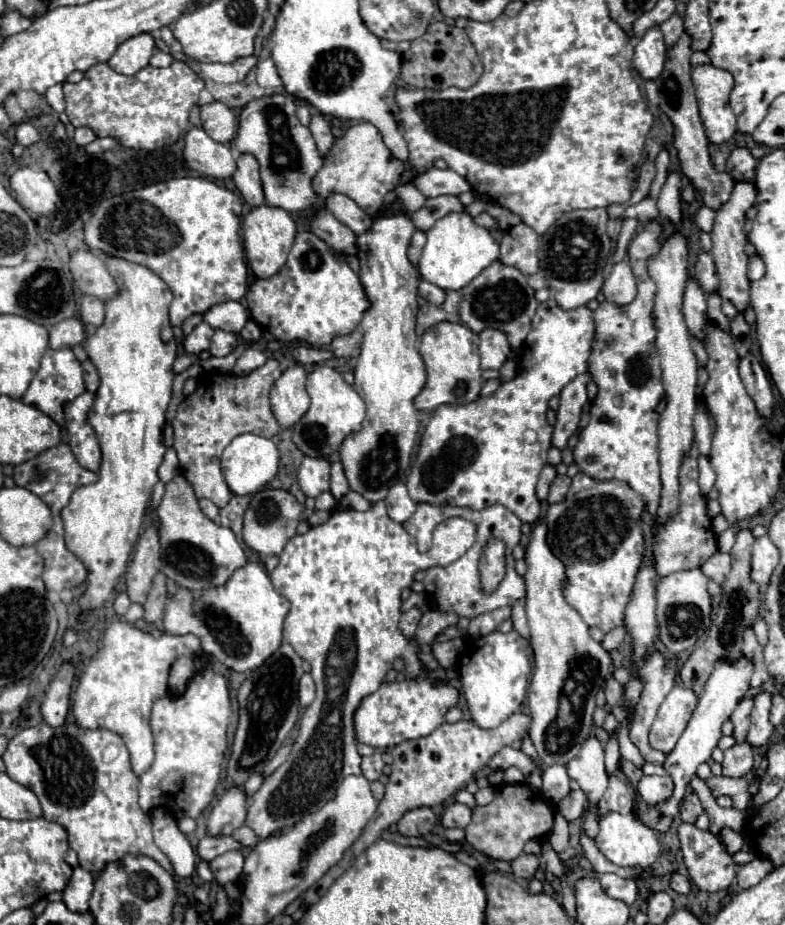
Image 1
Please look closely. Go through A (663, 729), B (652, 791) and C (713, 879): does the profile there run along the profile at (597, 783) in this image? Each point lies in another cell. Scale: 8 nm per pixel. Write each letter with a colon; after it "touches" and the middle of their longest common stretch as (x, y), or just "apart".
A: apart
B: apart
C: apart

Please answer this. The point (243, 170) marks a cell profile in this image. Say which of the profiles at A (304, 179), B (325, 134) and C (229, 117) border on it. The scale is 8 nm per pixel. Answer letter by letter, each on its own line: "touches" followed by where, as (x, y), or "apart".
A: touches (258, 173)
B: apart
C: apart

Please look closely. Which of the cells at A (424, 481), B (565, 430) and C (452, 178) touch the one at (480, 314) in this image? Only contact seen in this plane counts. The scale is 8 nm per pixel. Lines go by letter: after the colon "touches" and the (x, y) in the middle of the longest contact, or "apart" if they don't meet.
A: touches (529, 329)
B: apart
C: apart

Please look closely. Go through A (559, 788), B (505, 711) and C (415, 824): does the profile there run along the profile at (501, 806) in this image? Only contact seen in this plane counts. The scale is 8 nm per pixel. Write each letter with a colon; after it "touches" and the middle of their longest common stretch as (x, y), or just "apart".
A: touches (547, 798)
B: apart
C: apart

